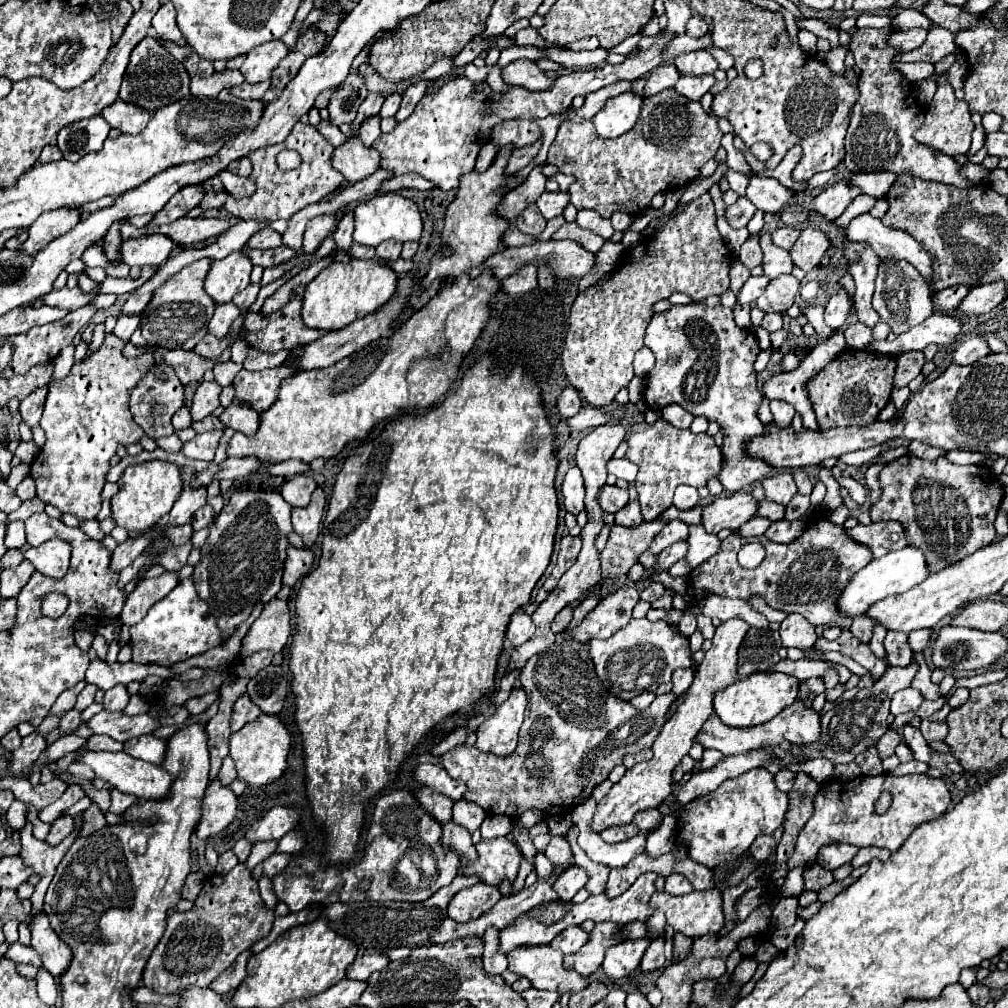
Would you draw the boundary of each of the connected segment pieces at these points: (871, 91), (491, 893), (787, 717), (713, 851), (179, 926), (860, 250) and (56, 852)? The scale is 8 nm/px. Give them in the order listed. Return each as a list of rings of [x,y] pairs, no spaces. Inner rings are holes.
[[[865,27],[853,37],[849,49],[855,55],[857,69],[861,69],[859,89],[861,95],[851,111],[851,123],[845,137],[845,167],[851,173],[869,171],[893,171],[897,175],[911,173],[927,181],[941,181],[961,189],[975,187],[973,181],[961,175],[961,163],[953,157],[929,149],[913,139],[913,133],[923,125],[925,114],[913,95],[911,85],[903,85],[905,77],[893,67],[893,57],[899,55],[895,47],[889,47],[891,27]]]
[[[477,883],[473,887],[467,887],[459,891],[447,905],[447,915],[453,921],[465,923],[471,919],[481,917],[485,911],[489,911],[497,901],[501,899],[497,887],[489,887],[487,883]]]
[[[797,699],[797,703],[785,707],[777,717],[773,717],[769,723],[757,725],[757,727],[745,727],[745,729],[735,729],[735,727],[725,727],[717,715],[711,715],[703,729],[695,735],[695,741],[701,743],[705,749],[717,749],[723,755],[739,755],[745,751],[761,749],[761,747],[773,747],[779,745],[781,741],[789,741],[791,745],[807,745],[819,739],[819,713],[807,707],[803,701]]]
[[[759,767],[745,775],[727,779],[715,791],[701,795],[681,807],[677,819],[677,843],[689,849],[689,859],[705,865],[707,869],[723,867],[745,853],[757,835],[771,835],[785,819],[789,805],[787,793],[775,787],[775,777]]]
[[[243,863],[225,875],[211,873],[205,877],[193,909],[167,917],[167,929],[145,965],[143,985],[161,995],[177,995],[191,985],[207,987],[235,963],[239,953],[267,937],[273,921],[275,913],[261,901],[257,881]]]
[[[847,237],[843,239],[843,257],[847,259],[847,271],[855,281],[853,303],[855,303],[859,321],[869,327],[875,327],[875,323],[879,321],[879,315],[871,307],[871,295],[873,295],[875,277],[877,277],[877,265],[881,259],[873,251],[873,247],[869,247],[869,243],[853,243]]]
[[[75,815],[75,829],[71,835],[67,835],[57,847],[51,847],[47,845],[45,841],[37,841],[31,833],[31,823],[25,825],[25,829],[19,833],[21,835],[21,843],[23,843],[23,851],[21,851],[21,857],[23,861],[35,869],[37,875],[41,875],[41,881],[35,885],[35,893],[33,893],[33,911],[29,913],[29,917],[25,919],[25,923],[29,925],[37,913],[43,913],[43,899],[45,899],[45,891],[55,875],[55,869],[59,865],[59,861],[65,857],[65,853],[69,851],[69,847],[73,845],[73,841],[77,839],[81,827],[83,827],[83,821],[81,821],[81,815]]]

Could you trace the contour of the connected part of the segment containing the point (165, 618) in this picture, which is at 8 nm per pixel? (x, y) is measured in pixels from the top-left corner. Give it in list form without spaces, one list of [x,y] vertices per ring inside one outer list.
[[[193,577],[179,581],[179,585],[165,599],[161,599],[149,609],[149,613],[145,615],[145,619],[141,619],[141,623],[129,627],[129,633],[131,633],[129,647],[133,649],[131,661],[143,665],[171,667],[179,661],[201,655],[207,649],[213,649],[223,643],[217,621],[209,613],[209,605],[203,599],[199,599],[195,591]]]

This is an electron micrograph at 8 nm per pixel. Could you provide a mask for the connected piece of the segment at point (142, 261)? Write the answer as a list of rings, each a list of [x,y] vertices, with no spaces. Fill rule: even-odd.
[[[149,235],[141,239],[129,239],[121,245],[123,261],[133,267],[163,265],[173,251],[173,241],[167,235]]]

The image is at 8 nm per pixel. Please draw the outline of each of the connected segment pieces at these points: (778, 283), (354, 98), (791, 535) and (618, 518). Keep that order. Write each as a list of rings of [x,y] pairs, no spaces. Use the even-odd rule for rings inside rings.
[[[781,275],[769,283],[763,295],[757,299],[757,307],[763,313],[785,313],[799,291],[799,281],[793,275]]]
[[[353,69],[347,79],[333,91],[329,99],[329,117],[331,123],[341,125],[341,123],[351,123],[357,115],[357,107],[363,103],[367,95],[367,85],[359,69]]]
[[[781,519],[781,521],[771,523],[771,527],[765,531],[765,537],[775,543],[791,543],[793,539],[799,539],[803,535],[803,531],[805,531],[803,521]]]
[[[629,501],[623,509],[619,509],[615,513],[615,523],[623,527],[637,527],[639,523],[643,523],[639,501]]]

